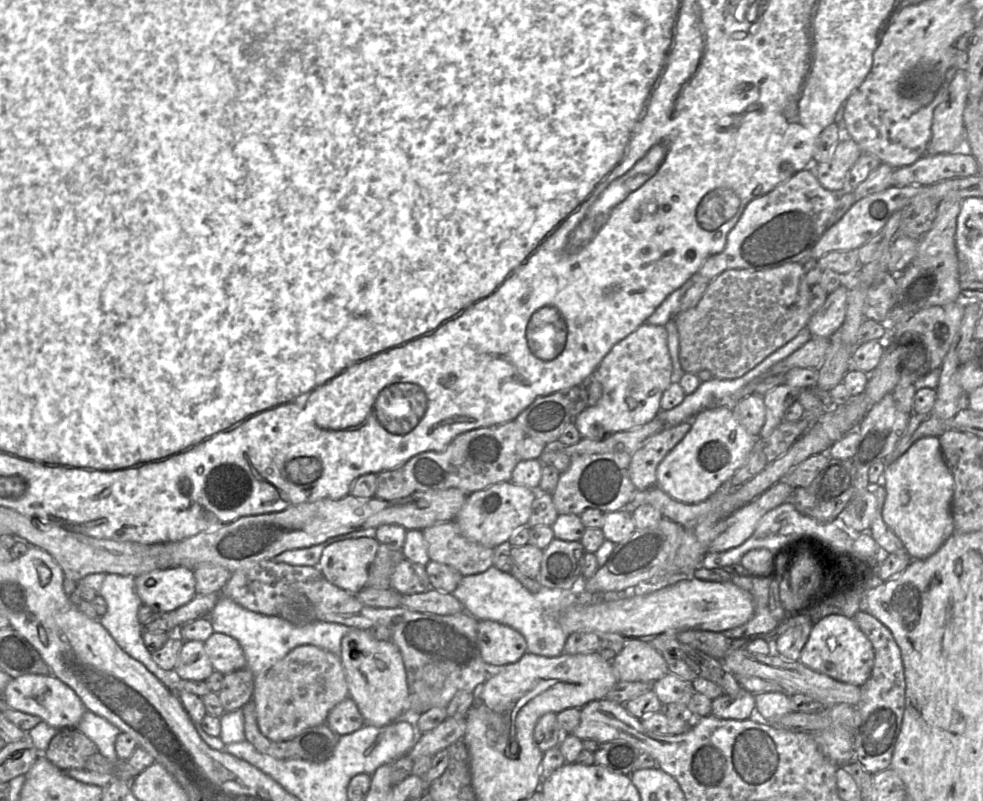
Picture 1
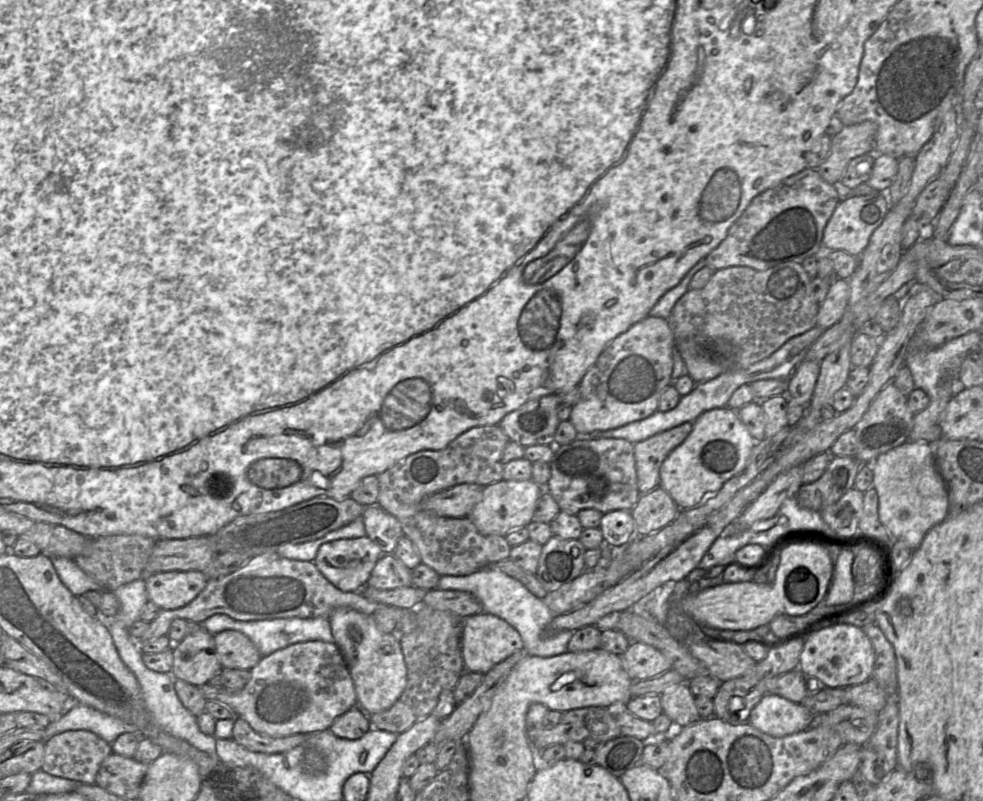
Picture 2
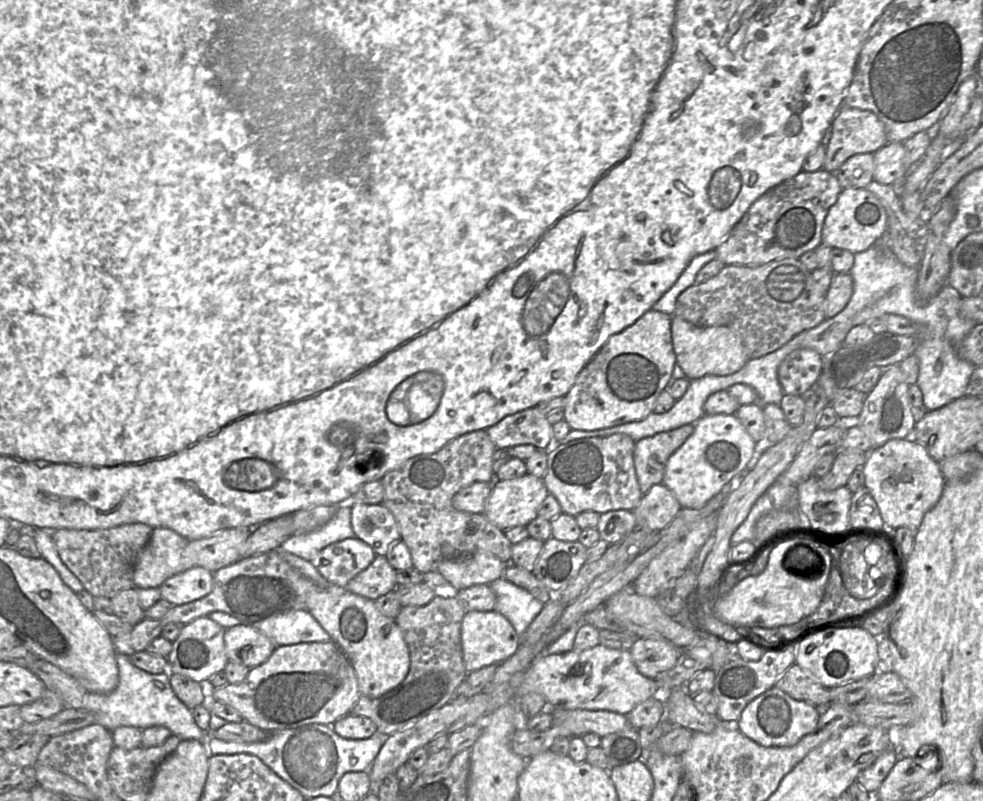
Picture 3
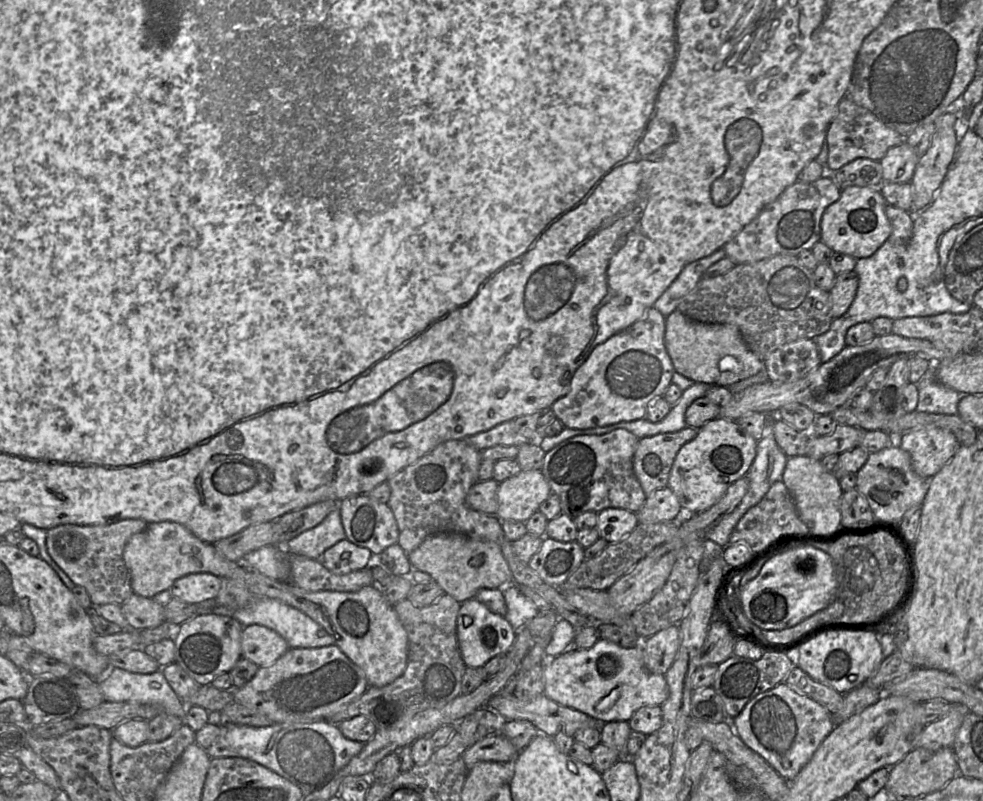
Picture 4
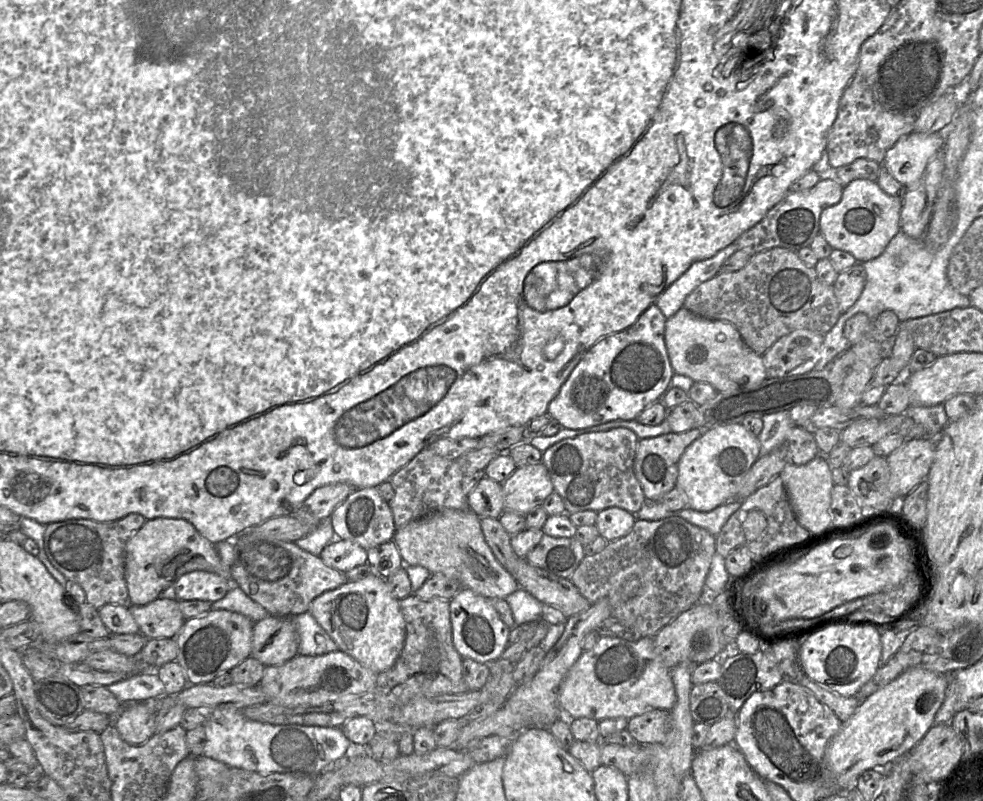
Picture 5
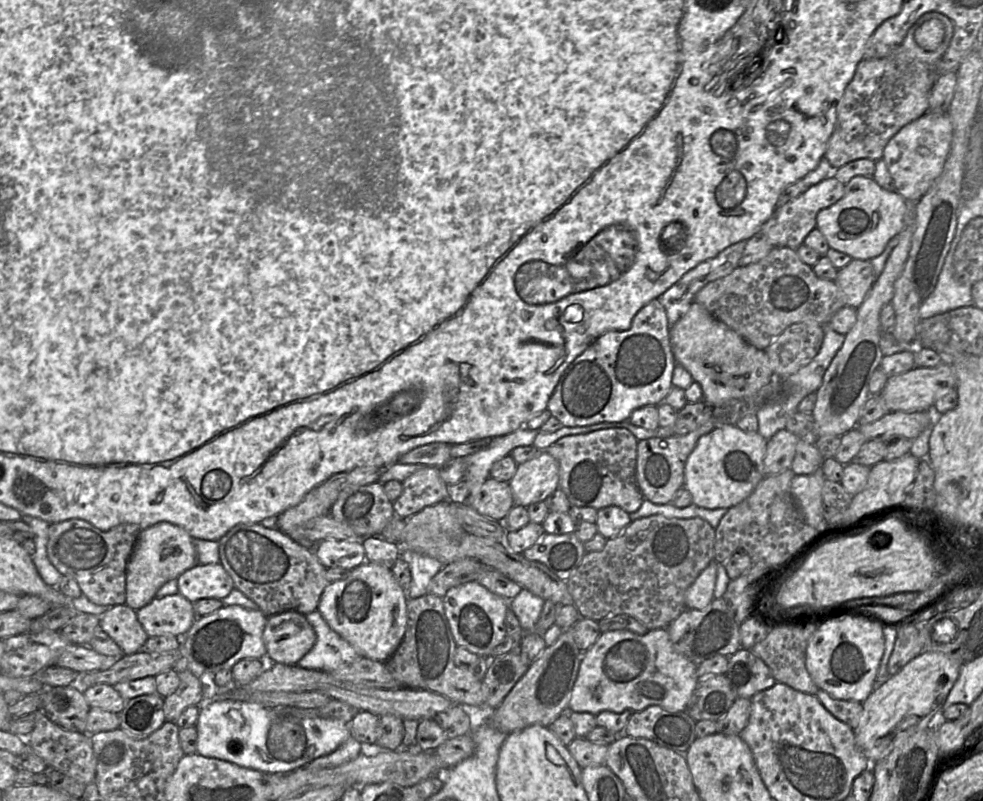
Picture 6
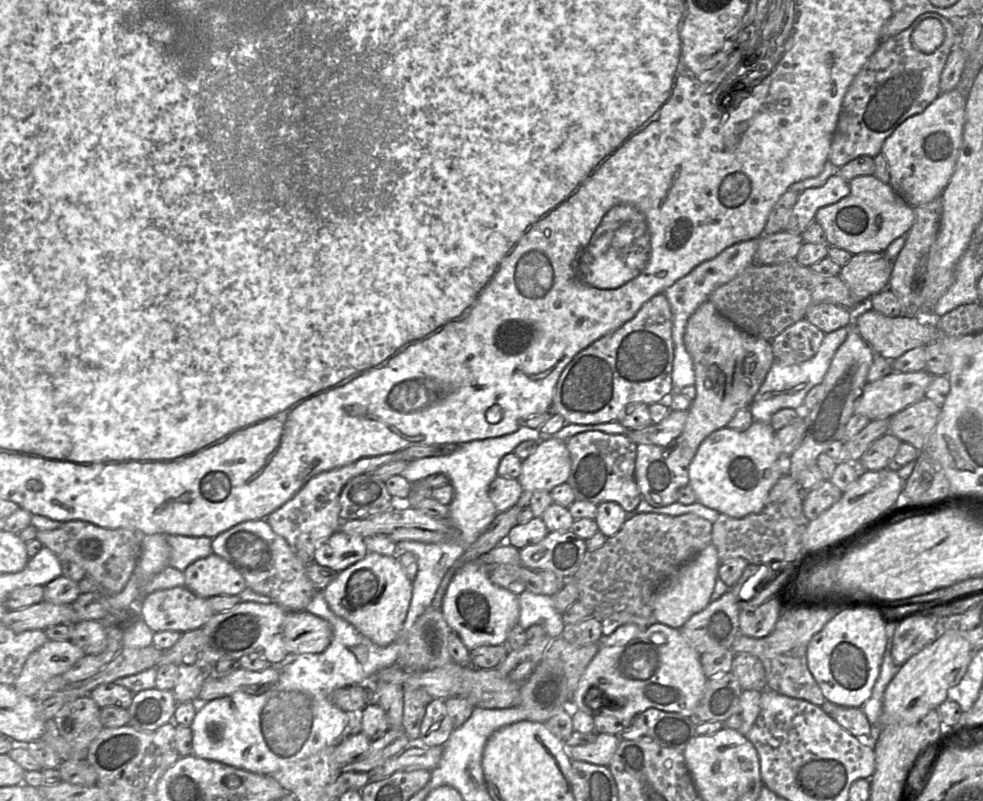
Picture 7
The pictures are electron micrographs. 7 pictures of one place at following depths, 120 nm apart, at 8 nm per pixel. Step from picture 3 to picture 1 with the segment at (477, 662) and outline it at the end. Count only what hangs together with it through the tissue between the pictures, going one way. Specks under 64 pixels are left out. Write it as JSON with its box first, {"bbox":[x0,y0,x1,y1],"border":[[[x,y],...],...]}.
{"bbox":[477,620,527,667],"border":[[[491,620],[479,621],[477,644],[489,667],[515,663],[527,652],[525,638],[518,631]]]}

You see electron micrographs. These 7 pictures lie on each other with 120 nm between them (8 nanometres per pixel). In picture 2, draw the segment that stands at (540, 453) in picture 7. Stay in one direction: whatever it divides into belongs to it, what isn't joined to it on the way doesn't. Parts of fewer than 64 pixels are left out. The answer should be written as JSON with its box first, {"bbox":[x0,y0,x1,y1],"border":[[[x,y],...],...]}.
{"bbox":[469,480,544,537],"border":[[[532,480],[504,481],[484,487],[481,500],[474,506],[469,518],[483,535],[505,537],[509,532],[527,527],[532,521],[536,504],[544,489]]]}

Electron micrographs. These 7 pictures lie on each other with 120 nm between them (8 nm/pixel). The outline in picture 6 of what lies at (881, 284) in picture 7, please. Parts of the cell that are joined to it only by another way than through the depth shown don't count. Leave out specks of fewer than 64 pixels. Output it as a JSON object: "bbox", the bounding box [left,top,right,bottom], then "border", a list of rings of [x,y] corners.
{"bbox":[835,259,877,309],"border":[[[852,259],[838,269],[835,282],[846,306],[857,309],[871,291],[877,276],[869,260]]]}

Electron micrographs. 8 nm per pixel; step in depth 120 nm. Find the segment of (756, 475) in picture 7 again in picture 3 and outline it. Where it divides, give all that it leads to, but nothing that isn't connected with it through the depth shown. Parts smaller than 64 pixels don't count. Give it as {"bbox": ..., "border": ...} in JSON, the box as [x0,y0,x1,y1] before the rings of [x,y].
{"bbox":[662,414,758,509],"border":[[[735,414],[703,415],[695,423],[694,432],[668,459],[662,484],[674,494],[682,508],[699,509],[721,492],[736,475],[746,472],[747,466],[758,455],[758,447]]]}

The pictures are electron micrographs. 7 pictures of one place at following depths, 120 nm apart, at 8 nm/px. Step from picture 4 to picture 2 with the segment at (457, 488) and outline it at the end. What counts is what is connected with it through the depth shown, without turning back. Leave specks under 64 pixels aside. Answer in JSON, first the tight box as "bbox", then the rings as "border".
{"bbox":[377,425,511,576],"border":[[[498,425],[478,426],[460,434],[441,450],[413,453],[377,475],[377,505],[397,518],[403,536],[412,541],[421,563],[440,576],[467,576],[510,559],[511,547],[505,537],[481,534],[469,517],[441,517],[422,508],[425,497],[456,485],[478,484],[486,487],[503,480],[502,455],[509,442]]]}

